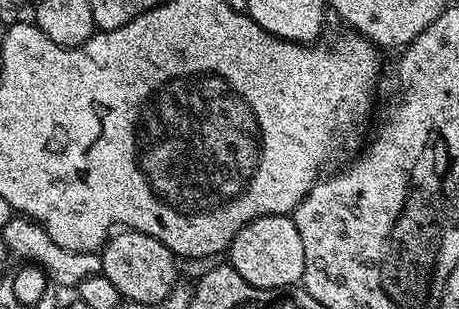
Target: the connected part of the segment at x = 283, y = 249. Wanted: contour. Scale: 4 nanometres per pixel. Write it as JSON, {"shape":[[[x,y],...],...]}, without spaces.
{"shape":[[[269,215],[253,219],[231,241],[229,250],[229,264],[232,269],[253,287],[262,289],[286,289],[295,287],[302,282],[305,271],[305,243],[301,243],[301,235],[297,231],[294,220],[287,215]]]}

